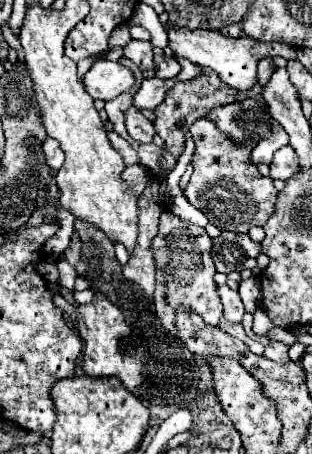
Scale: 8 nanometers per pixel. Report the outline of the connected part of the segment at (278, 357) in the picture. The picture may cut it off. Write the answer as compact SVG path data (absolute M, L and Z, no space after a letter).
M272 341L272 343L266 347L264 357L272 359L272 361L276 361L276 363L280 363L280 365L284 365L284 363L290 361L290 359L288 359L288 345L284 345L284 343L280 343L280 341Z

